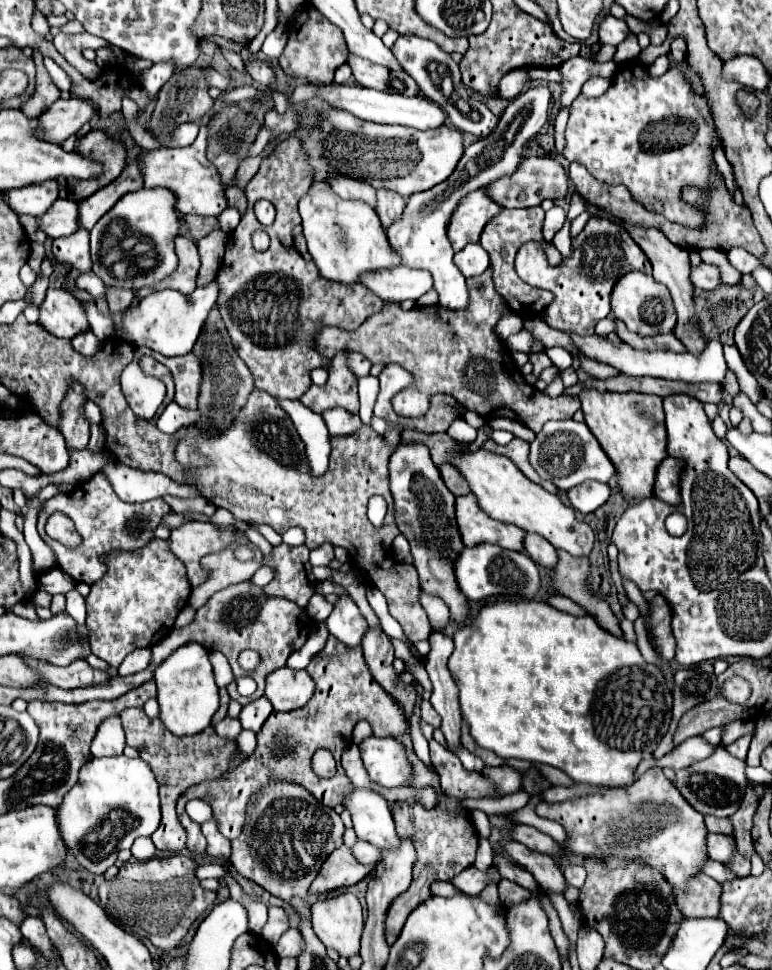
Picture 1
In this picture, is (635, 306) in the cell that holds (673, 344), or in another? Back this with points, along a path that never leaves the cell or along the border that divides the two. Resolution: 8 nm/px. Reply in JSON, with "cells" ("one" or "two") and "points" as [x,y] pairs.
{"cells":"two","points":[[613,317],[619,318],[632,332],[642,336],[657,336],[658,334],[673,332]]}

